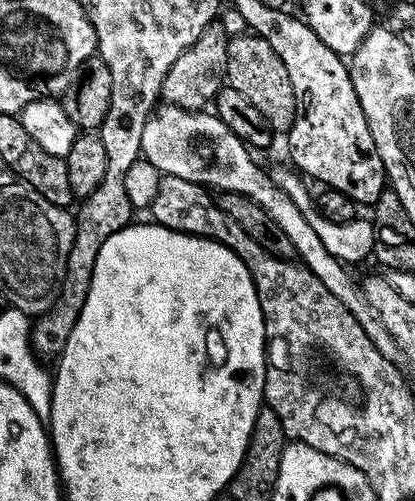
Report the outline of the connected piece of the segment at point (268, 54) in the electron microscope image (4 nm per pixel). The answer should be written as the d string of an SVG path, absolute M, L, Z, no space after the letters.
M252 33L232 36L227 45L225 77L228 86L239 89L239 93L243 93L243 97L247 97L247 101L267 117L274 132L287 133L293 128L298 113L295 89L291 85L291 77L287 77L287 65L279 61L279 53L275 53L267 41Z

